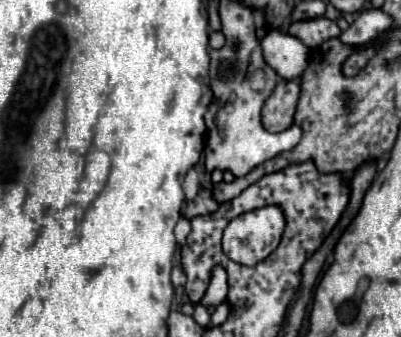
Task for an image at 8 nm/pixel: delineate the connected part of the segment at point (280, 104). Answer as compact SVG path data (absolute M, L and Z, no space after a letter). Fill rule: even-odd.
M279 80L273 94L263 104L263 126L269 132L283 132L293 124L299 100L299 80Z

